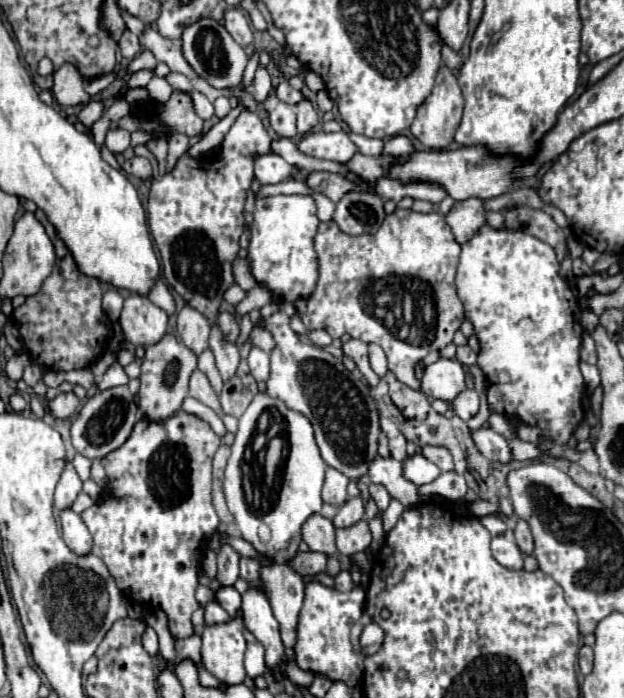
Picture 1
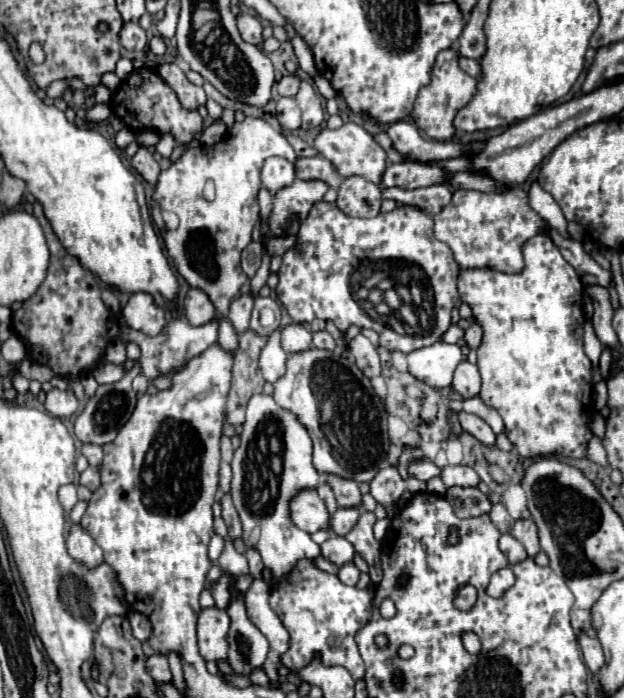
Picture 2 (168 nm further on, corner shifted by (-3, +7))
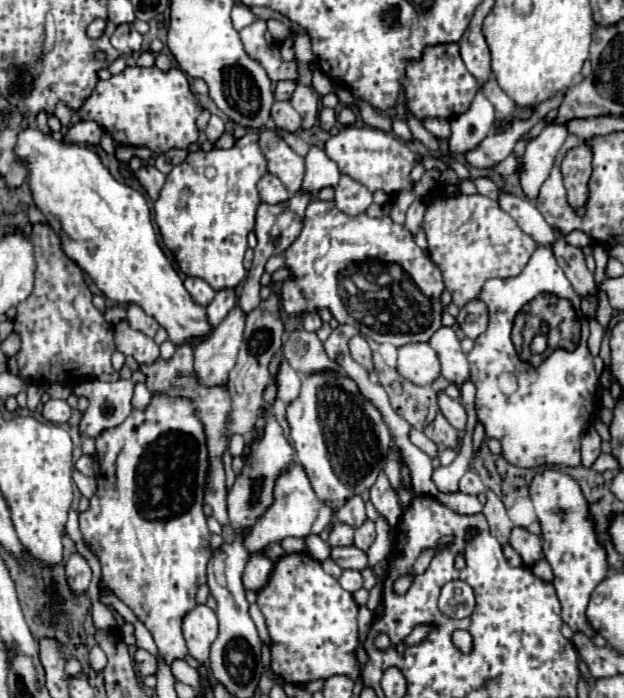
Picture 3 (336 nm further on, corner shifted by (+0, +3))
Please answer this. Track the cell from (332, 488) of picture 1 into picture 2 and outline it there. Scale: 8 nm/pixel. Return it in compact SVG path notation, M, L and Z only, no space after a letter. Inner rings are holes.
M328 474L326 482L330 484L330 488L334 490L336 502L342 508L350 508L350 506L360 506L360 490L358 490L358 482L356 480L344 480L342 476L336 474Z

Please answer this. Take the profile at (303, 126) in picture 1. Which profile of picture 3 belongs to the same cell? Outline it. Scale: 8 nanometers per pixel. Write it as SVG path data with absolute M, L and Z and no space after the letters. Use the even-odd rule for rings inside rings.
M297 84L297 90L293 92L289 102L303 116L303 128L311 128L317 122L317 116L319 116L319 96L313 92L313 88Z

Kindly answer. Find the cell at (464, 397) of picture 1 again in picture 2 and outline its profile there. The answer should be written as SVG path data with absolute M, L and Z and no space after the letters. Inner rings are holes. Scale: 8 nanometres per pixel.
M468 360L462 362L454 372L452 388L460 394L462 400L476 398L480 394L480 372L478 372L478 368L474 364L470 364Z

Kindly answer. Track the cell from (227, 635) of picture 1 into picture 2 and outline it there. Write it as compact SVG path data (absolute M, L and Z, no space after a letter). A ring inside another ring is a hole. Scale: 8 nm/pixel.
M206 608L198 616L198 648L204 660L228 660L228 628L230 616L226 610Z

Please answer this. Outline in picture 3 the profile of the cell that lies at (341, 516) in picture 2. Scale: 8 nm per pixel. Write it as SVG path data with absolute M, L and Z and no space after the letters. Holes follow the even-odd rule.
M335 522L335 528L329 534L329 544L333 548L337 548L337 546L351 546L353 544L353 528L343 524L343 522Z

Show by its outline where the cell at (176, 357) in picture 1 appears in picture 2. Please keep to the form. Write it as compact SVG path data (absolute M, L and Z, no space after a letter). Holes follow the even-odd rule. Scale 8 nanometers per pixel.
M174 318L164 326L164 332L160 332L158 336L146 336L142 332L124 328L120 338L122 338L122 342L136 342L140 346L142 356L140 356L138 362L142 366L142 374L152 384L158 376L172 376L174 372L184 368L184 364L188 364L188 360L192 360L192 358L200 356L204 350L208 350L216 342L216 332L218 332L216 320L212 320L210 324L194 328L184 318Z

